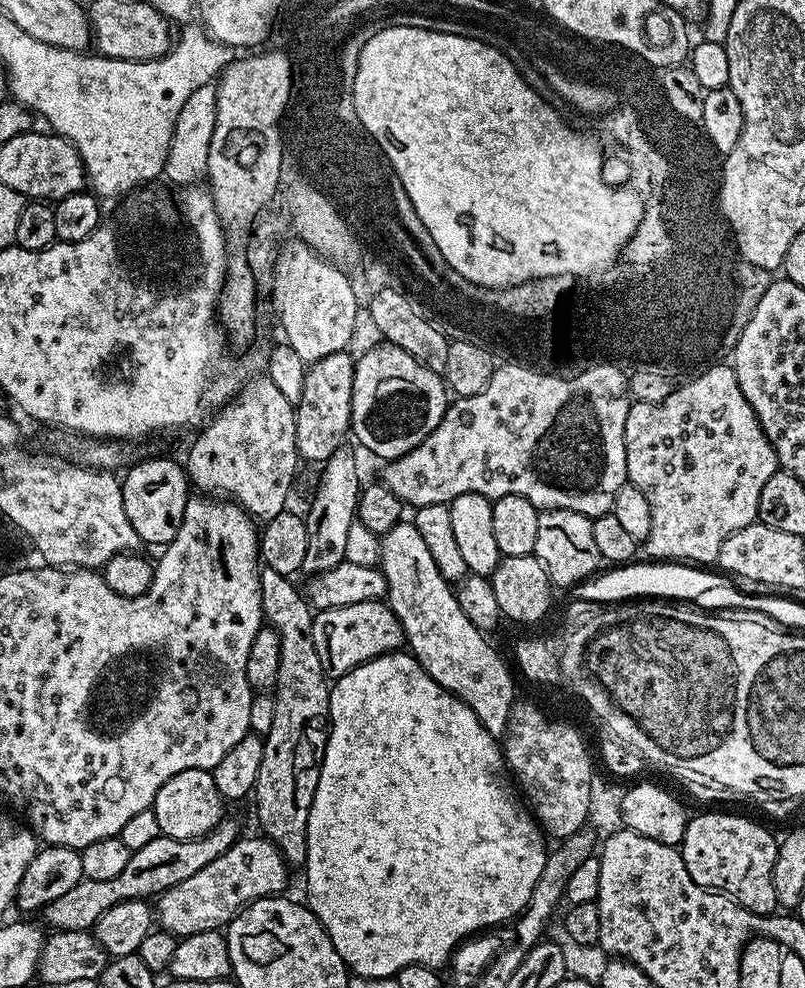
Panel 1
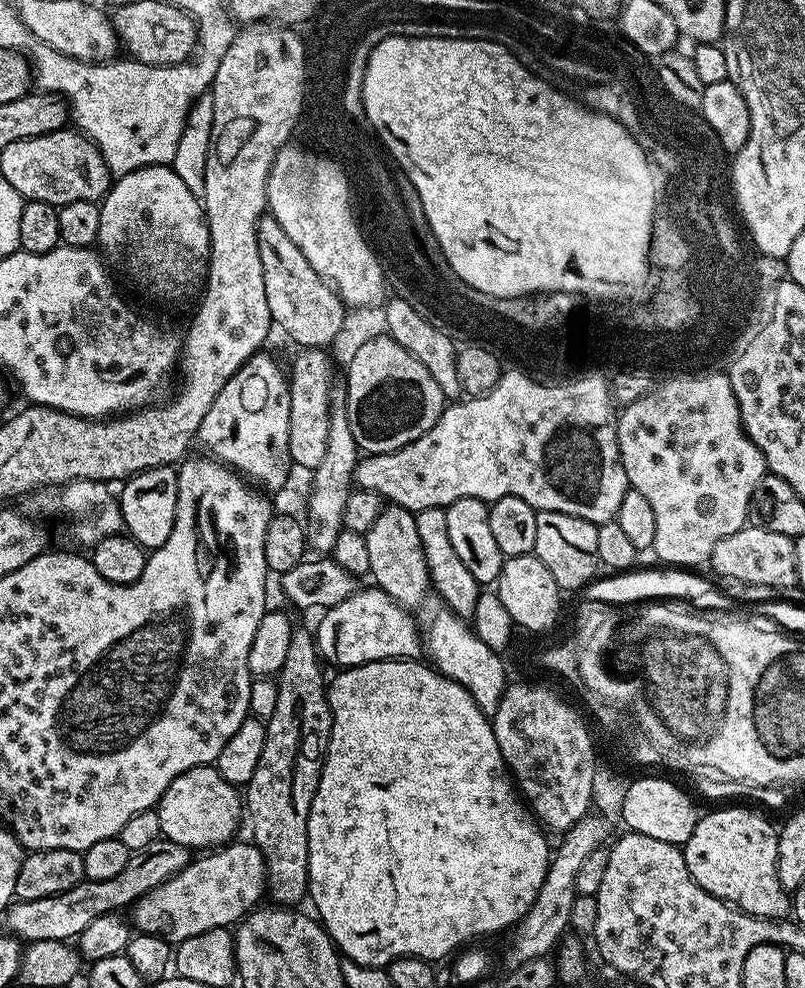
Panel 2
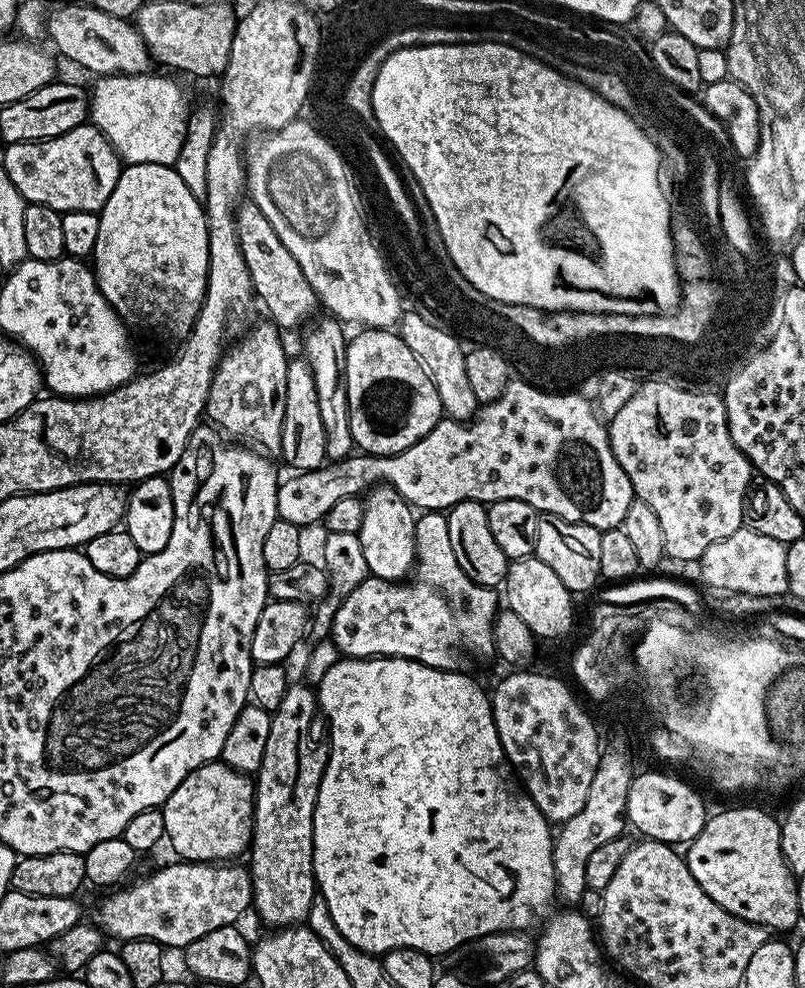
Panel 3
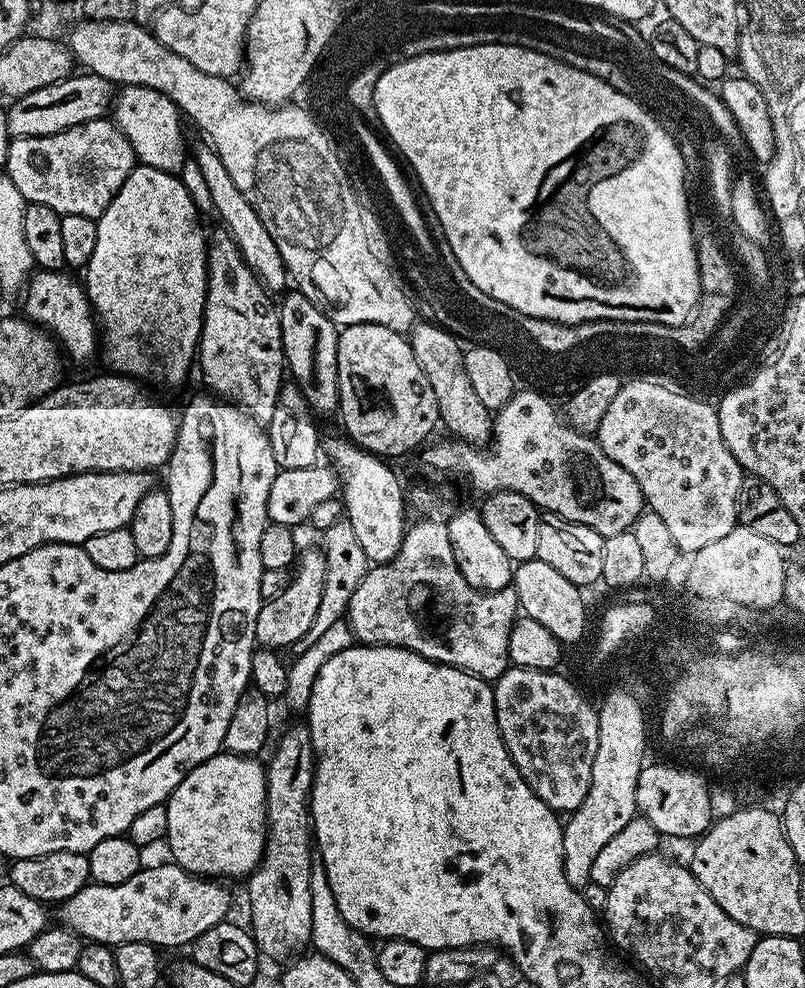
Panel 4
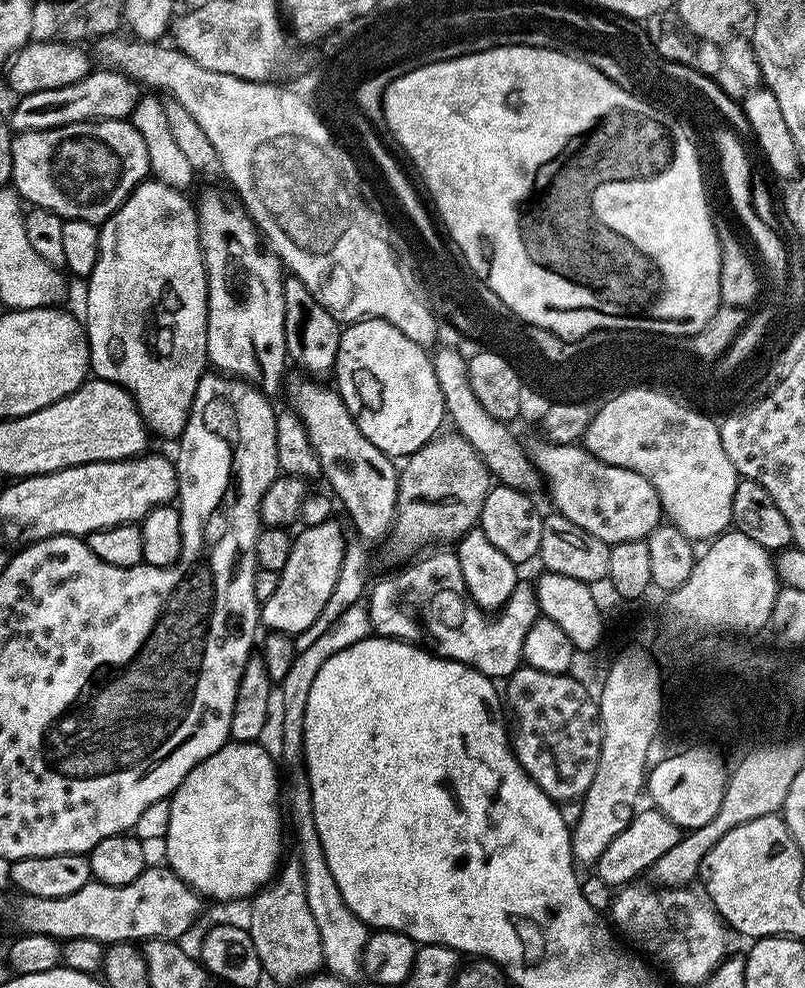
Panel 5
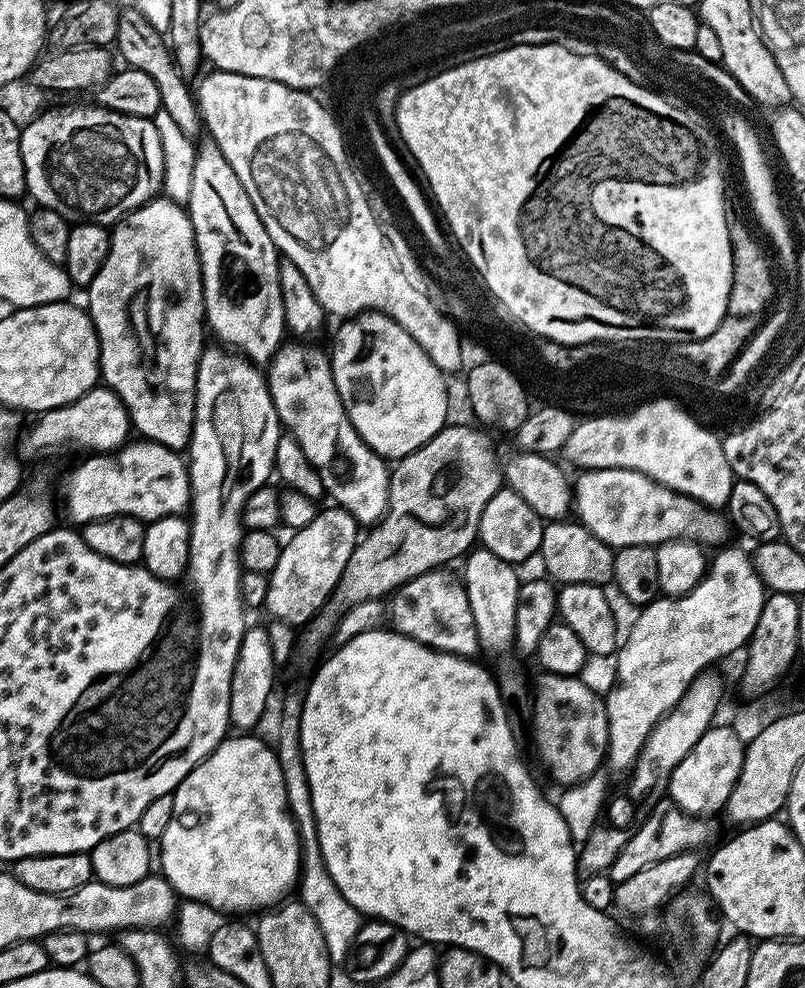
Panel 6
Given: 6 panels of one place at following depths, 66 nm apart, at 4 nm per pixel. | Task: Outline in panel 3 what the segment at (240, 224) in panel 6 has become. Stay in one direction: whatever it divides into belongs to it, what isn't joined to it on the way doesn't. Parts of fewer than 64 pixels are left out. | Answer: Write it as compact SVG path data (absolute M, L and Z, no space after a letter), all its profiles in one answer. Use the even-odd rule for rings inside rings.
M271 322L254 325L233 348L231 345L221 355L214 378L210 382L207 419L212 419L213 421L209 421L225 437L261 454L279 453L282 442L282 414L286 410L286 370L290 356L289 353L284 353L280 336L281 329Z

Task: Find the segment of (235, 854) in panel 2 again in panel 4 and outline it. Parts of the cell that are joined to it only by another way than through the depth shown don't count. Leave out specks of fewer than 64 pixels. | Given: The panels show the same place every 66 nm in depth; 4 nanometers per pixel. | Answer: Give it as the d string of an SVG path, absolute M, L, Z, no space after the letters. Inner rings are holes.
M175 862L156 864L153 868L141 867L134 878L126 878L126 882L117 884L98 884L89 882L78 894L60 901L55 909L61 925L77 932L80 939L93 944L115 946L126 942L146 942L161 950L180 948L191 945L192 941L206 934L210 926L218 926L229 919L228 911L232 908L232 892L227 883L216 878L197 876L194 872L187 872Z

